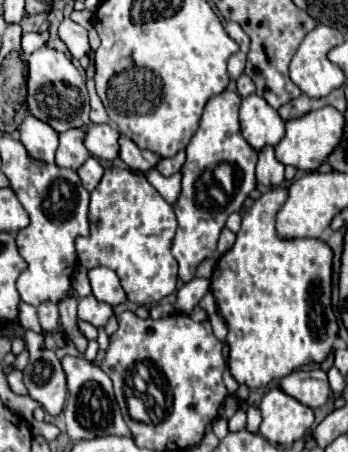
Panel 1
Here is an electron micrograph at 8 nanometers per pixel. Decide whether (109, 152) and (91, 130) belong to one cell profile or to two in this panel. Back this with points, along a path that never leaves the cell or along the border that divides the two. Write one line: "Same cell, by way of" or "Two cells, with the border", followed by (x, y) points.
Same cell, by way of (96, 143)

